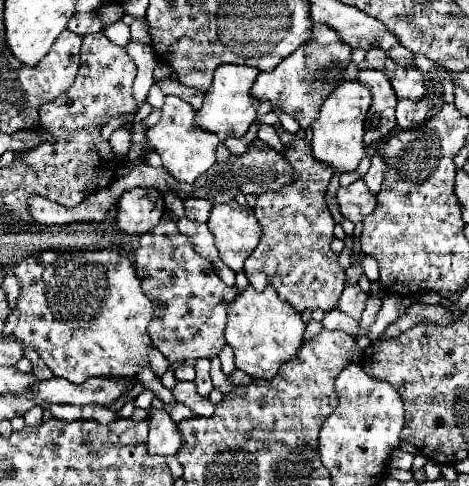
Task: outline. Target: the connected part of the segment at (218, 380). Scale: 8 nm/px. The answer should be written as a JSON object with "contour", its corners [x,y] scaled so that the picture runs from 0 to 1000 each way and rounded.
{"contour":[[[454,739],[450,743],[450,780],[454,780],[454,792],[463,796],[463,800],[471,800],[475,809],[484,809],[484,805],[493,805],[501,792],[484,780],[484,772],[471,763],[471,747],[467,747],[467,739]]]}

